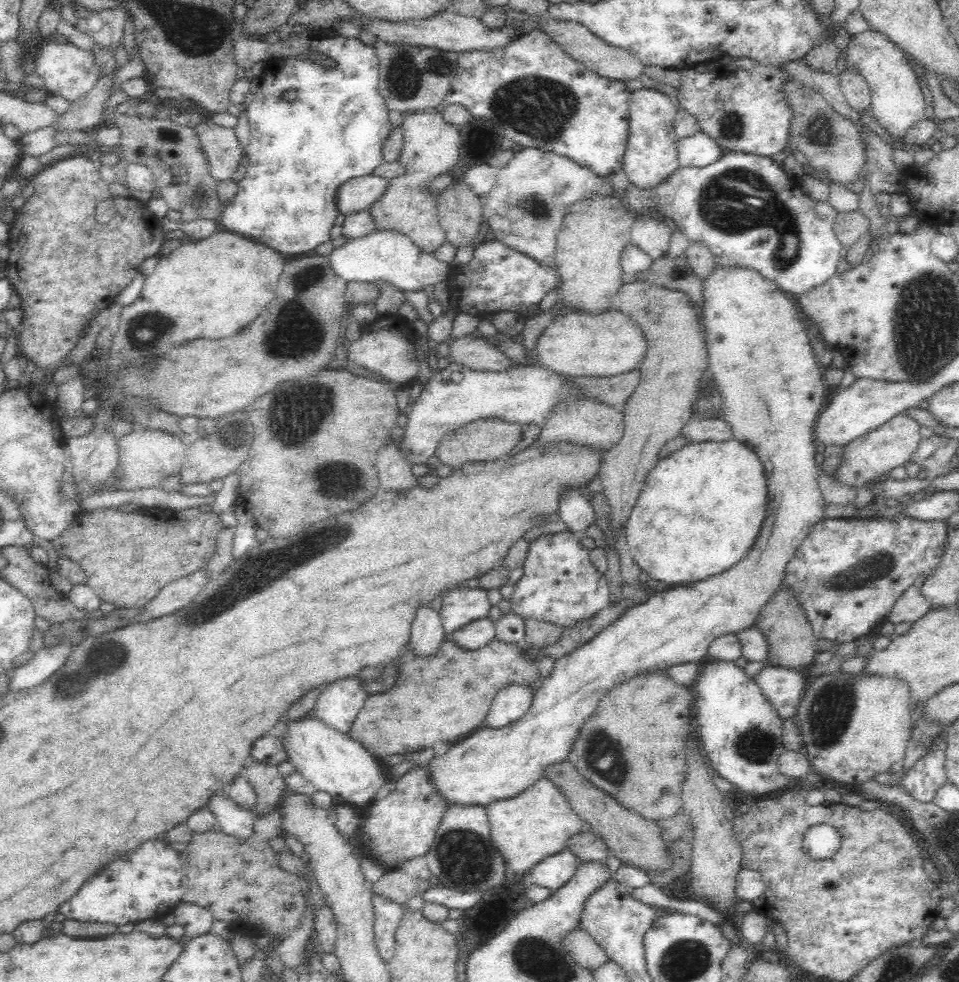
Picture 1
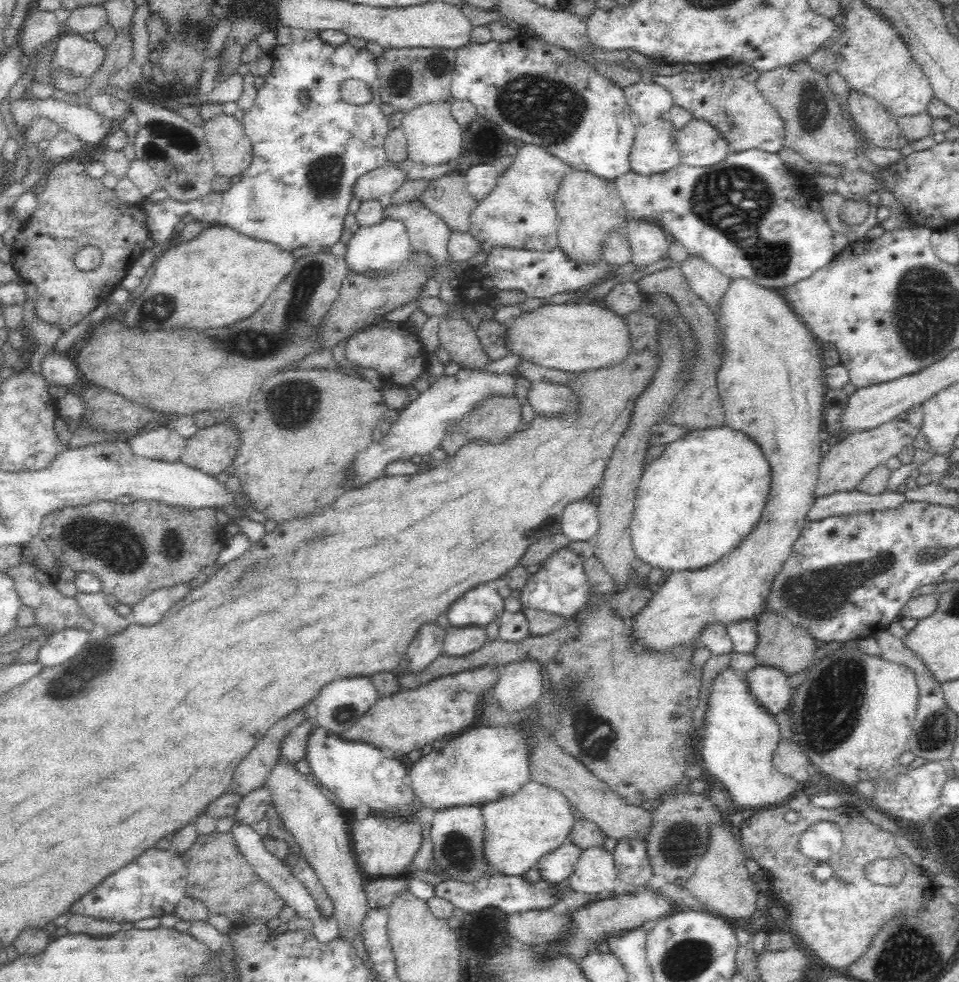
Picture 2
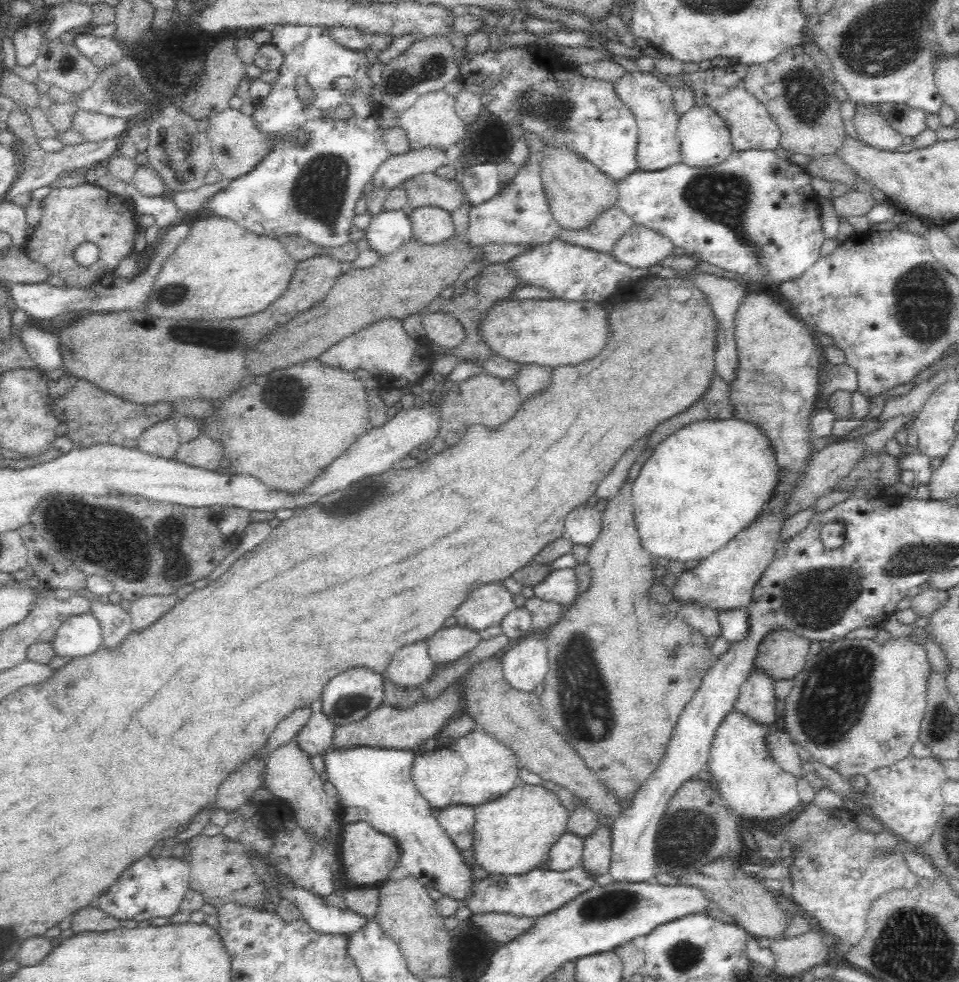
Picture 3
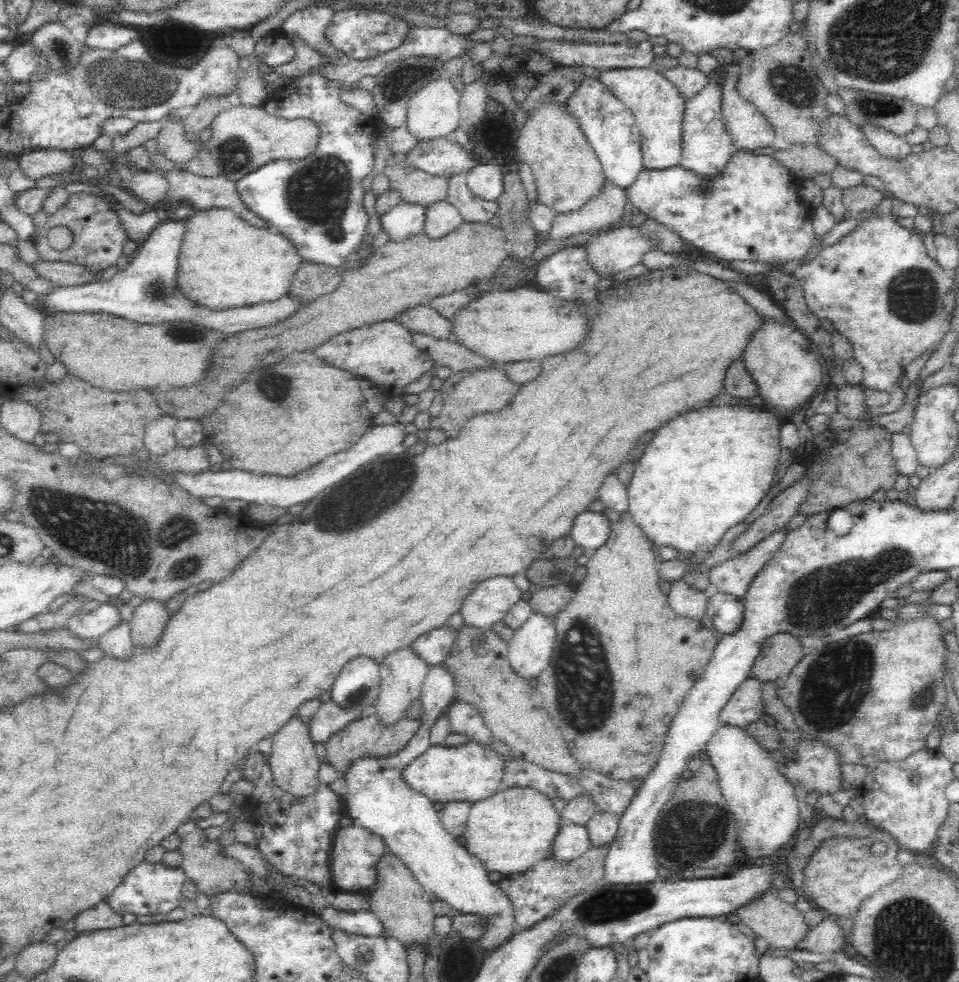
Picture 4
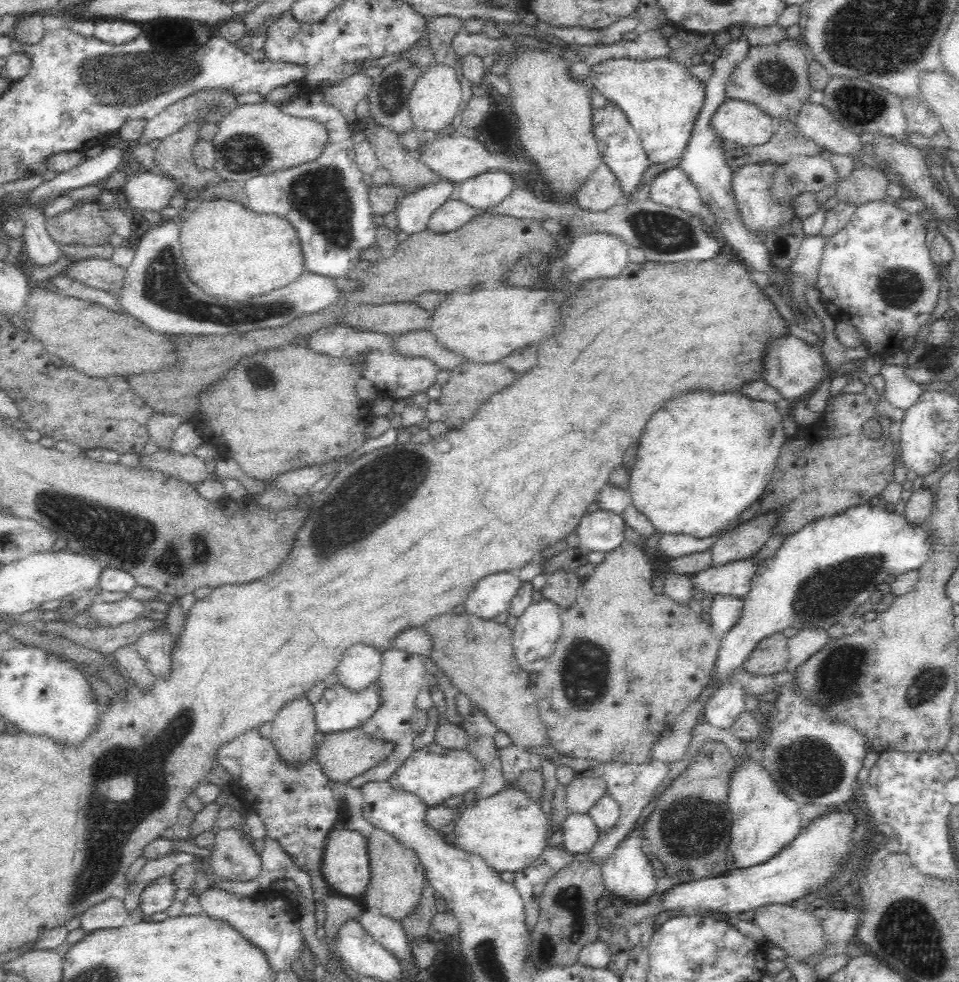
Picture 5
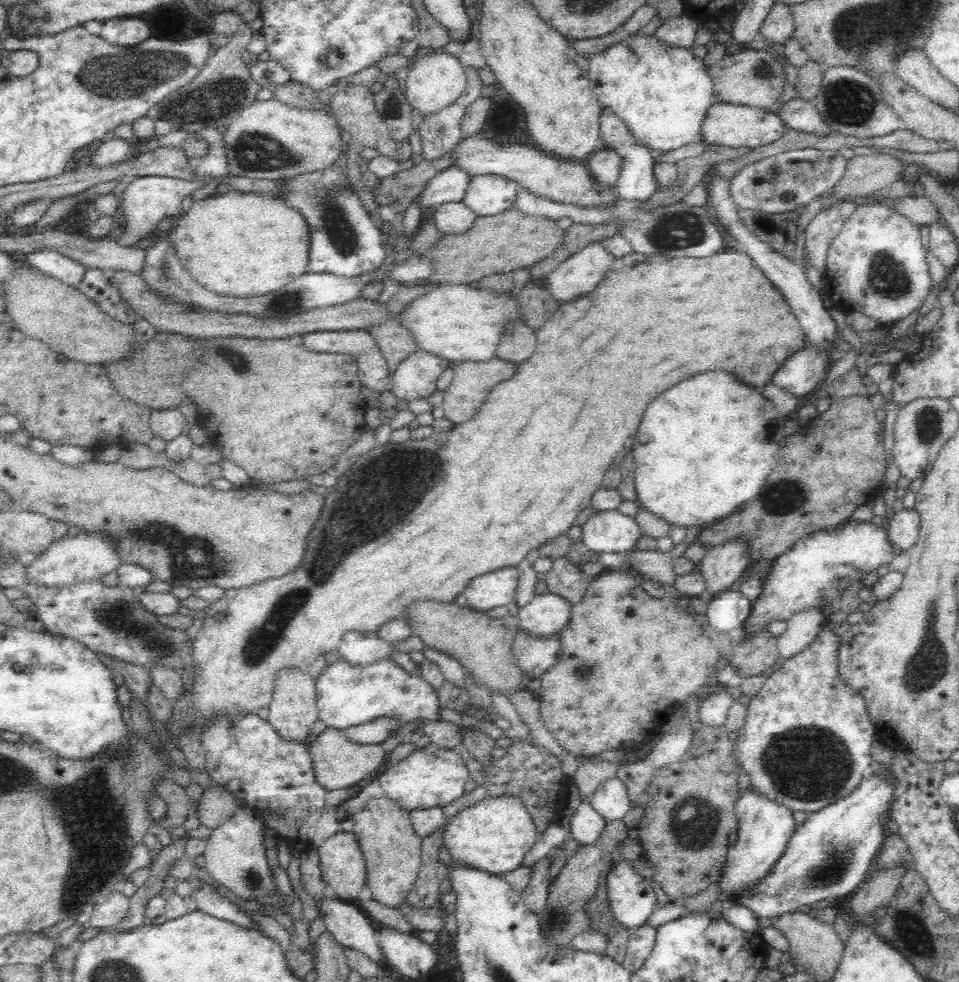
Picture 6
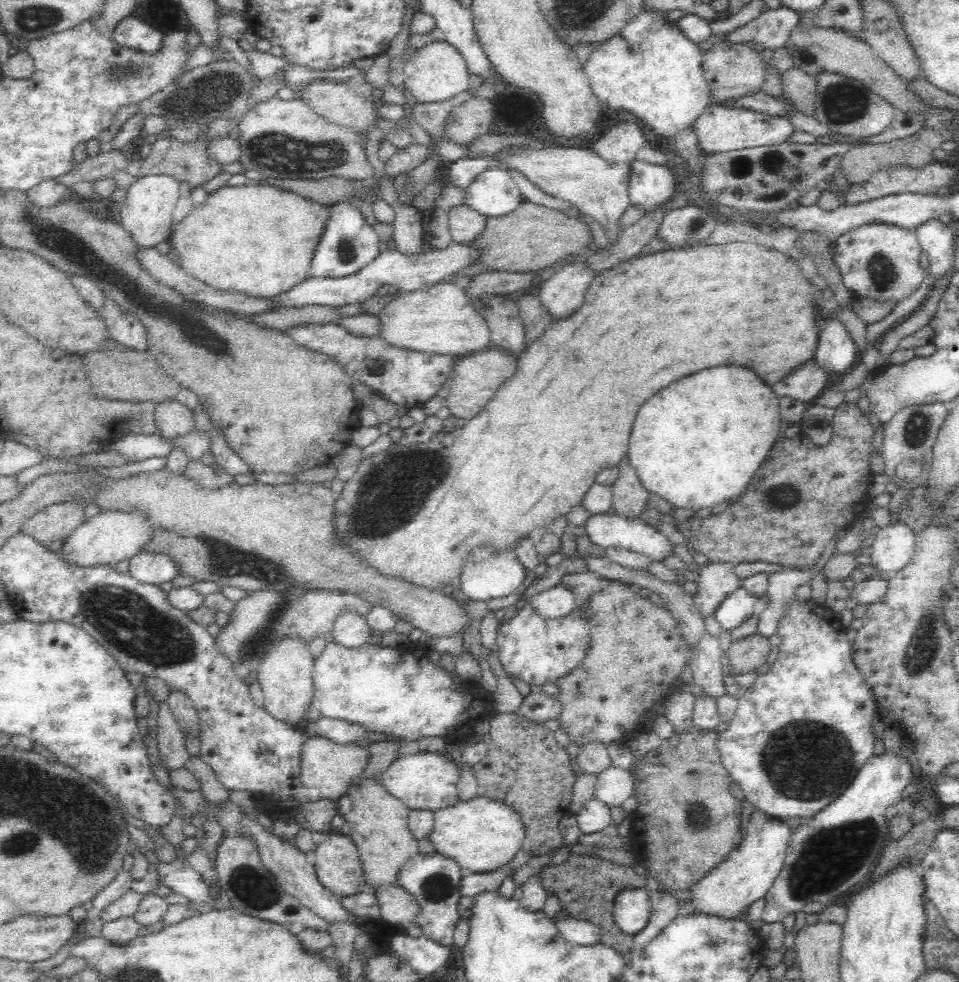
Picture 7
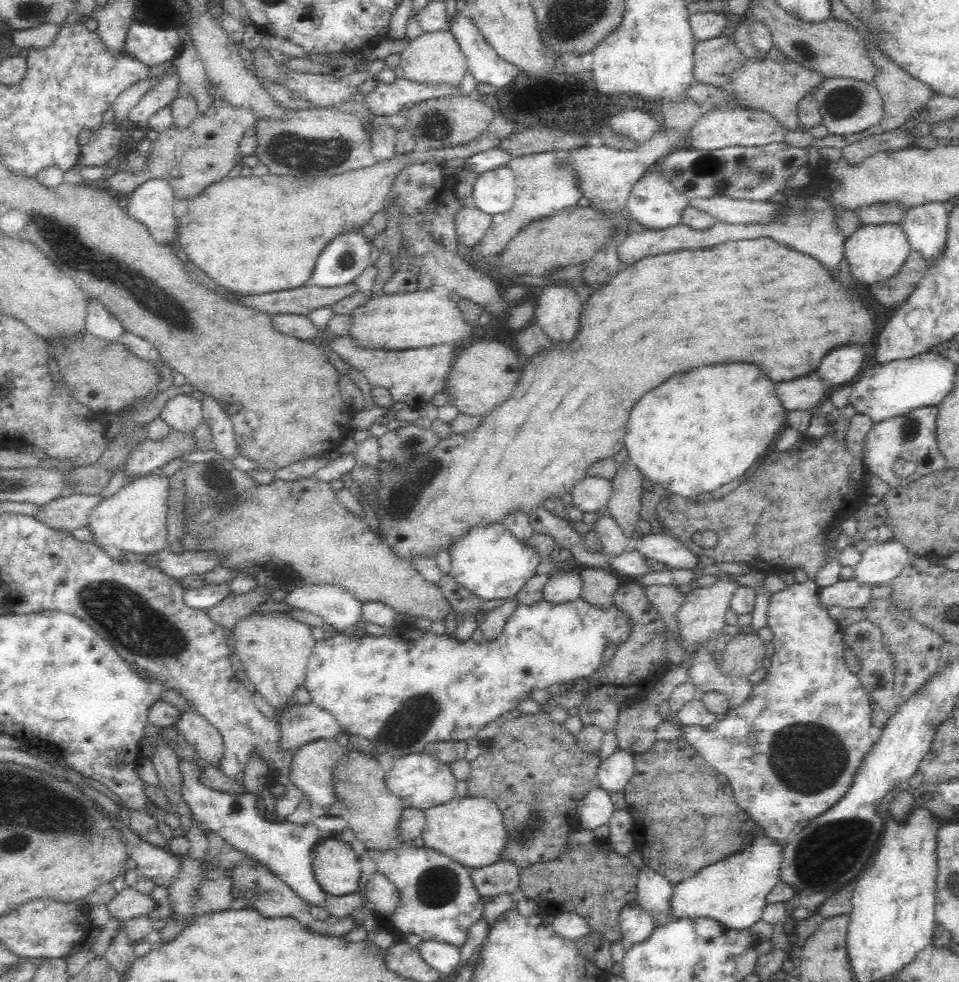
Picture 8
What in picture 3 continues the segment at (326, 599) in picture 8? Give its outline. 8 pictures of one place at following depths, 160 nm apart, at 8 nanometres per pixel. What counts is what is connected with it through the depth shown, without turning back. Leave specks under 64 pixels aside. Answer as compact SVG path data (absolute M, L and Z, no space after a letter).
M353 666L334 676L324 687L322 712L337 726L344 726L365 718L370 712L383 705L384 672L374 671L366 666Z

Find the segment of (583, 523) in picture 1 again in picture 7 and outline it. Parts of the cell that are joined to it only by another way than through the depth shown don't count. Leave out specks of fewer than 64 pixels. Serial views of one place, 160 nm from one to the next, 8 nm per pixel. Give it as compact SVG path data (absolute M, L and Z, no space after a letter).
M593 514L584 524L585 534L593 543L604 548L612 545L622 545L631 552L647 556L652 561L662 562L670 556L674 556L674 544L668 537L662 535L656 526L648 525L642 518L626 518L618 514Z

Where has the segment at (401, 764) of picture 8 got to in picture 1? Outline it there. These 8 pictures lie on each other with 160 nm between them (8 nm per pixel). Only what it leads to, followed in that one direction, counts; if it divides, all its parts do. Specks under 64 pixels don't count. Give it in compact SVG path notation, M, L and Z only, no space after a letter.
M717 265L716 271L710 277L711 278L703 284L705 304L702 306L702 311L704 311L704 325L708 327L708 334L706 334L705 337L708 354L708 370L715 382L715 390L717 390L717 393L722 399L720 406L722 414L721 419L727 422L731 428L731 434L736 440L742 441L754 449L754 452L756 452L763 462L765 477L767 478L767 494L769 498L769 502L767 503L767 515L762 521L758 536L756 540L754 540L754 544L751 544L750 550L746 552L746 556L743 556L730 568L719 573L714 573L712 576L707 576L702 580L688 581L684 584L668 586L668 590L656 592L656 594L650 596L646 602L633 604L624 614L622 614L622 616L620 616L620 618L618 618L618 620L616 620L616 622L614 622L614 624L610 624L610 626L604 628L604 630L592 638L590 642L582 644L582 646L576 648L574 652L570 652L570 654L556 660L549 675L540 679L535 690L535 698L532 707L528 710L528 713L524 714L518 721L502 728L488 728L483 725L479 729L475 729L468 733L459 741L456 741L453 746L450 746L450 748L444 752L444 754L433 757L427 765L423 765L424 771L426 771L428 779L430 779L429 783L434 787L437 795L441 796L449 805L478 805L485 807L495 800L504 800L516 796L519 792L522 792L525 788L534 784L536 780L543 778L544 768L546 768L548 764L567 760L568 749L572 746L574 738L578 736L580 726L582 726L582 724L586 722L586 718L596 710L598 701L600 701L600 698L604 696L604 693L610 687L613 687L622 679L627 679L636 673L651 671L657 668L666 668L686 662L698 662L707 653L706 649L710 642L718 635L735 633L741 631L743 628L748 628L750 625L754 625L762 607L764 607L781 588L783 576L785 575L785 568L788 566L789 560L793 557L799 544L802 544L802 541L806 538L806 535L810 532L814 523L823 517L823 507L826 506L826 504L820 493L820 488L818 487L818 469L820 466L816 464L816 460L814 459L817 452L816 446L818 444L814 438L814 426L816 426L819 412L822 410L824 402L826 402L826 400L824 400L824 398L826 398L826 390L824 389L826 384L823 380L824 368L817 363L814 347L812 347L812 343L810 343L810 335L808 335L808 331L806 331L806 320L800 313L797 304L791 302L788 296L786 296L783 291L780 291L775 283L764 279L764 277L760 276L756 271L750 271L750 269L726 269Z

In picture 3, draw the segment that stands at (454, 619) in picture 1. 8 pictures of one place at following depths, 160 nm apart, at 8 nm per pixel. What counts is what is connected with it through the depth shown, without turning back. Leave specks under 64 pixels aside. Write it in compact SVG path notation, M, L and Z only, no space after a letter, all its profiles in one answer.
M502 581L479 584L457 608L453 616L461 627L474 631L500 625L502 619L516 608L514 593Z

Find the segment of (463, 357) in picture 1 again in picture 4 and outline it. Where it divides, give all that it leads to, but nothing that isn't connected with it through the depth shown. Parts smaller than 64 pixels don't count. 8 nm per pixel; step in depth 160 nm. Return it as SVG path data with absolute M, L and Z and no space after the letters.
M429 305L413 306L400 311L392 319L410 333L424 333L442 339L451 338L449 319L438 314Z

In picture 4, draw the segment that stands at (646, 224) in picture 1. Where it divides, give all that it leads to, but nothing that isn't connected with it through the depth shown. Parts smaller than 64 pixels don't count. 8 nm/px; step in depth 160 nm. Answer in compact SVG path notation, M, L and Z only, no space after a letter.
M624 226L612 229L589 240L584 245L586 263L598 275L600 285L612 281L616 274L638 264L652 247L634 229Z

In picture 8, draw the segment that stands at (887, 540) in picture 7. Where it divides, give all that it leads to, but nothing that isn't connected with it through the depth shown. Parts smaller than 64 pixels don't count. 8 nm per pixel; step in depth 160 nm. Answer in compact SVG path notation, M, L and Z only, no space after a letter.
M895 538L874 541L861 553L860 560L852 567L852 580L872 587L896 578L911 560L906 547Z

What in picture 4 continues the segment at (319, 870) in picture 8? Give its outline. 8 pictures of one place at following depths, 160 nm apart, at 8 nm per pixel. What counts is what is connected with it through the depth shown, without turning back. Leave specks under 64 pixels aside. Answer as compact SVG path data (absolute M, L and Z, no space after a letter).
M354 824L347 828L340 828L334 836L329 853L329 874L332 882L338 888L352 893L358 893L359 890L372 887L376 876L375 864L385 847L382 838L374 835L367 828L357 827Z

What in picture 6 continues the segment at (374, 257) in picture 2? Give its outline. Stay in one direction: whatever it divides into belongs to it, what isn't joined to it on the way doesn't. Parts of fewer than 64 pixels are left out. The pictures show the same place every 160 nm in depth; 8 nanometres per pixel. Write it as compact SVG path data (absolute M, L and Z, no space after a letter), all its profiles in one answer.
M456 164L441 170L427 182L417 198L421 210L461 201L470 184L470 178L470 173Z

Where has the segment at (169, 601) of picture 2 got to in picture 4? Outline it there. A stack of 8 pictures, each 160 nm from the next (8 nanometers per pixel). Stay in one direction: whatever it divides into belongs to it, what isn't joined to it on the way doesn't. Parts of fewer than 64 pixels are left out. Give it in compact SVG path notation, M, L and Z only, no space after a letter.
M153 599L142 601L133 610L133 618L128 622L134 646L144 650L158 648L170 618L171 614L162 602Z

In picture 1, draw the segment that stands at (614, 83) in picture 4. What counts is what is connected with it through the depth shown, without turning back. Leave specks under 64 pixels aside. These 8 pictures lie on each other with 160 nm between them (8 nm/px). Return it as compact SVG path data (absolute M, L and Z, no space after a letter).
M642 87L629 91L630 134L622 168L628 179L637 187L651 187L663 181L679 167L677 140L673 125L678 105L658 89Z

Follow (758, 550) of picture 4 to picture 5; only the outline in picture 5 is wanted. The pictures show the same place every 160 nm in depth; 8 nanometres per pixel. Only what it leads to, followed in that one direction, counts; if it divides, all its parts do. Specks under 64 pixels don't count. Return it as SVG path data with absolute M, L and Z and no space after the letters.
M755 556L716 568L711 566L694 573L694 578L690 578L691 590L744 597L750 592L756 566Z

